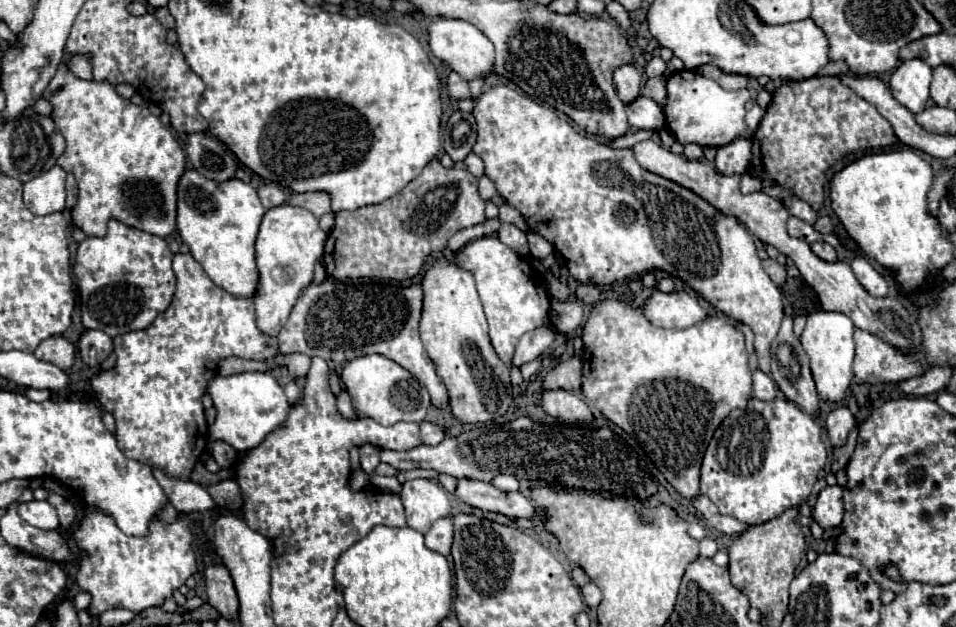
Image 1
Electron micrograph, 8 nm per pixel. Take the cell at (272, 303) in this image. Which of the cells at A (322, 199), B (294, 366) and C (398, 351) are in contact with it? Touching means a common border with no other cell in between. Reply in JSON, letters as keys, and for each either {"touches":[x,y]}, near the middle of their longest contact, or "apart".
{"A":{"touches":[304,208]},"B":"apart","C":{"touches":[292,308]}}

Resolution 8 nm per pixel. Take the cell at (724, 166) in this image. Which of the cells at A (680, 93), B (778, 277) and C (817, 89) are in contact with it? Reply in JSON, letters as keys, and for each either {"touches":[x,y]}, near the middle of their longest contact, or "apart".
{"A":{"touches":[733,139]},"B":"apart","C":{"touches":[750,155]}}

